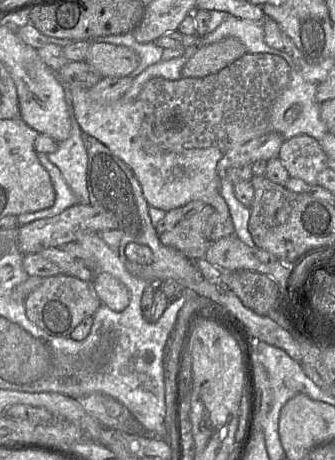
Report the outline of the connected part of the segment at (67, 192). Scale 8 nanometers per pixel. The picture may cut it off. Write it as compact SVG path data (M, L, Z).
M37 152L37 157L51 178L55 189L55 202L49 208L16 216L19 226L29 224L36 220L54 217L64 210L79 204L77 196L66 183L59 168L50 162L47 154Z

